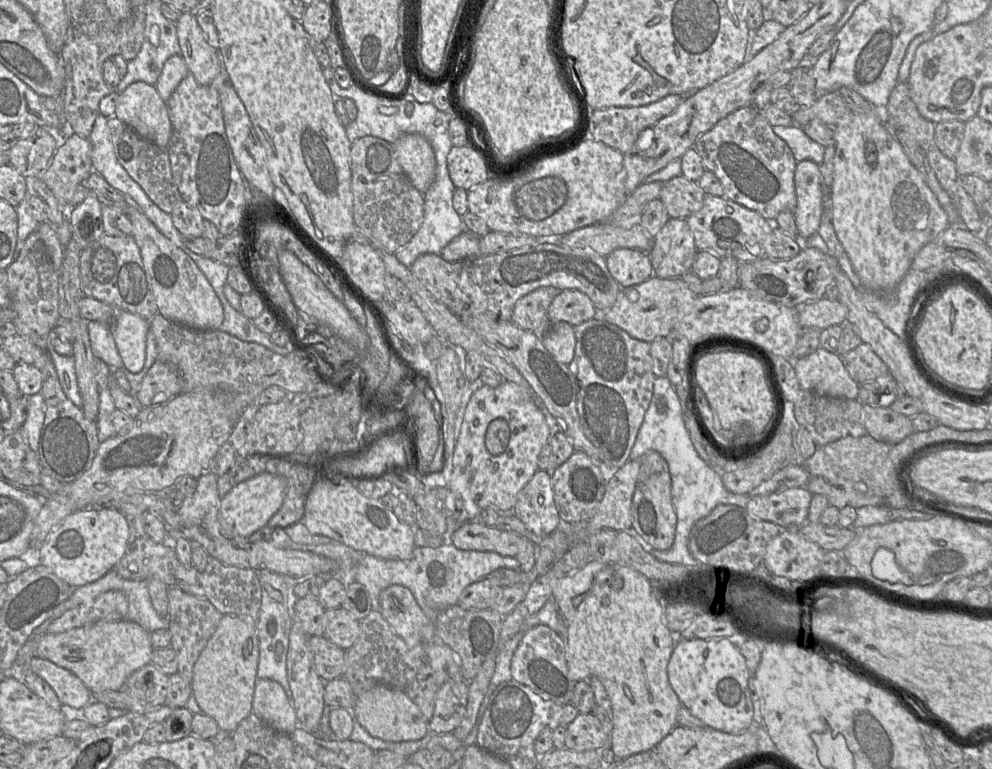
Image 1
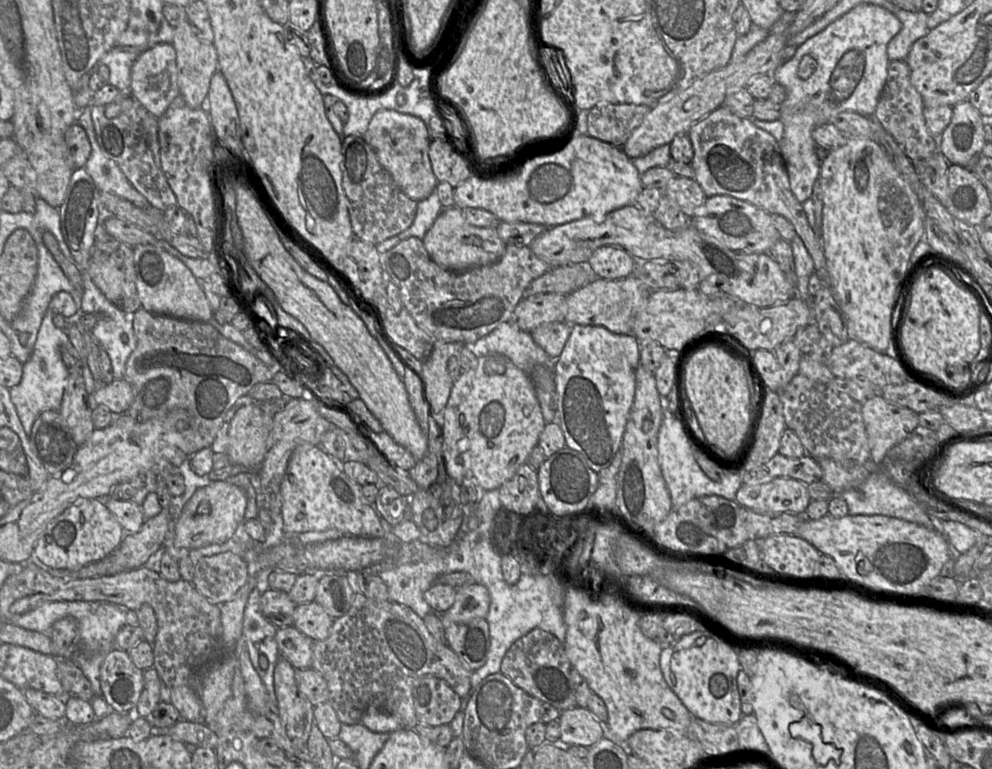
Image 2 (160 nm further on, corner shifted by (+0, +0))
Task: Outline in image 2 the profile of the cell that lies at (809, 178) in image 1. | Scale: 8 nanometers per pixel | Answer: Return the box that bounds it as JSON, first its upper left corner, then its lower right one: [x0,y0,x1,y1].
[772,3,901,203]

